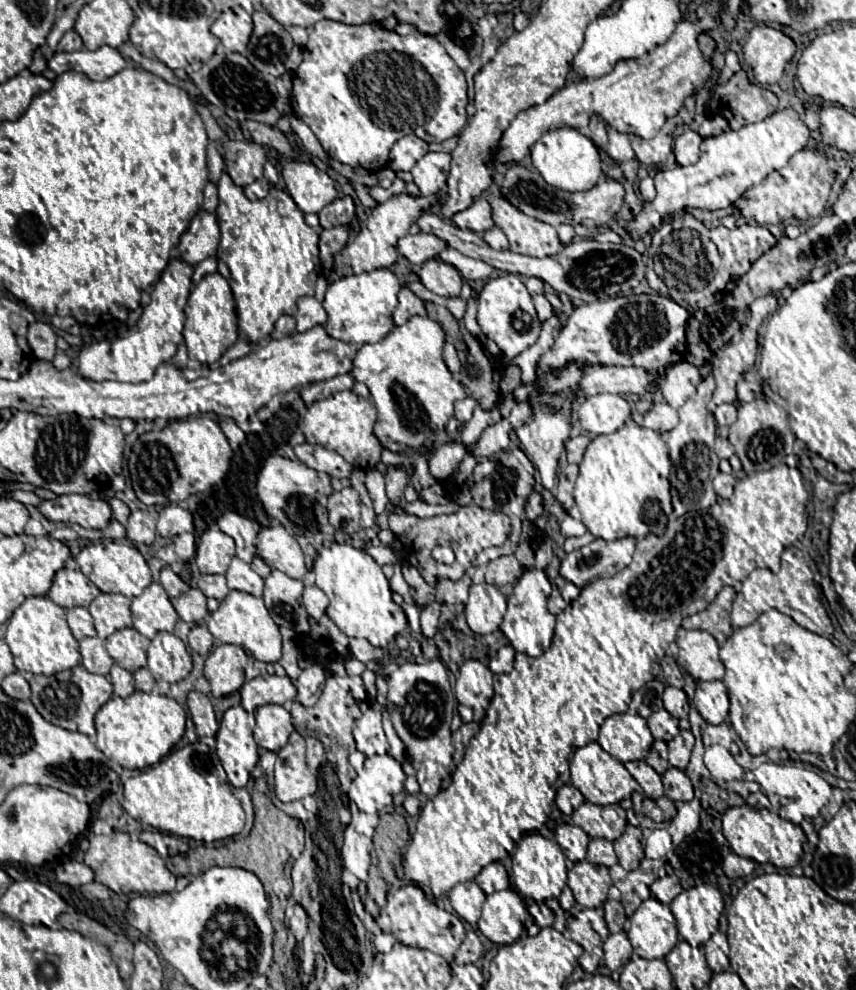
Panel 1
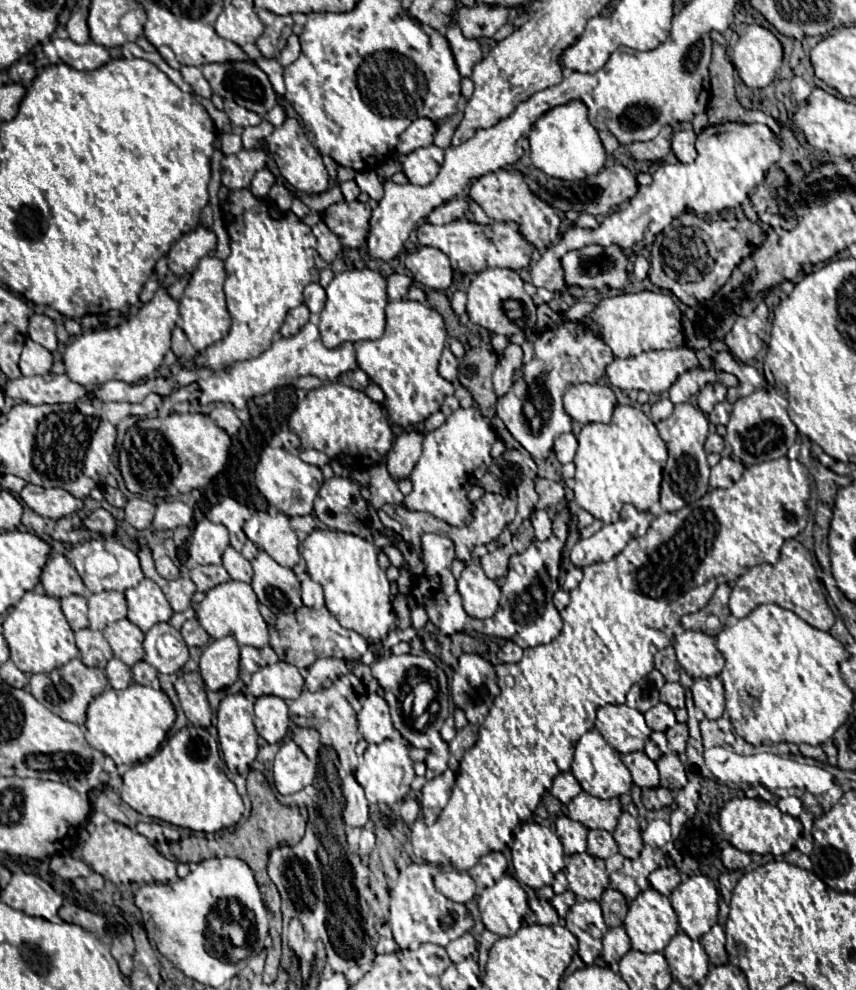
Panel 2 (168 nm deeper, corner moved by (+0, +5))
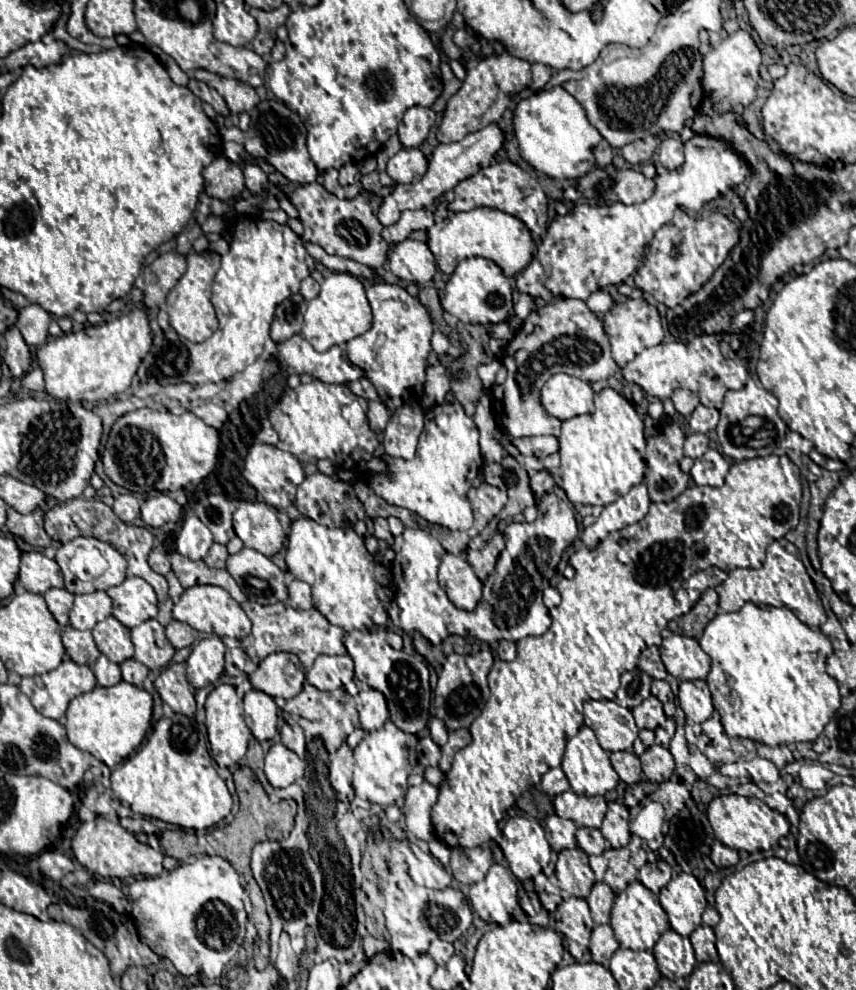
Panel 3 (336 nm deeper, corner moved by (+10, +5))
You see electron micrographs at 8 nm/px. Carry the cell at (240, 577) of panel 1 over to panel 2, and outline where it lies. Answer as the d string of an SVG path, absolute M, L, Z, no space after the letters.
M232 546L226 548L222 560L224 560L224 568L226 568L226 572L230 574L232 580L240 580L240 582L246 582L246 584L252 582L252 576L254 576L252 564L240 552L236 552Z

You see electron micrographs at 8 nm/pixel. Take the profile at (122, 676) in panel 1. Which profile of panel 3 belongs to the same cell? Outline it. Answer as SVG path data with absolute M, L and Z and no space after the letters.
M100 656L94 666L92 666L94 674L96 674L96 680L98 680L98 686L114 686L122 680L122 674L120 674L120 666L110 662L106 656Z

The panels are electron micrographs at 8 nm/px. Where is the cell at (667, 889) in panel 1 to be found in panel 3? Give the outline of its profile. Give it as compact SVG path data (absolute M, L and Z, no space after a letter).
M658 860L654 864L642 866L640 874L638 874L638 880L646 888L650 888L654 894L658 894L660 888L664 888L670 882L670 874L672 874L672 868L664 860Z

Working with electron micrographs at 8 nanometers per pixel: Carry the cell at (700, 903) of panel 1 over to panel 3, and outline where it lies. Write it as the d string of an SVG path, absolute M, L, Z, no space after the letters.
M692 874L674 876L660 890L660 904L668 914L672 930L680 936L690 936L702 924L702 912L708 906L704 888Z

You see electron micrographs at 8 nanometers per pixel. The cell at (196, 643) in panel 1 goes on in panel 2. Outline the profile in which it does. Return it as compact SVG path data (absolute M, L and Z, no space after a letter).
M186 620L182 626L182 638L188 646L206 646L210 642L210 636L206 634L206 630L200 626L198 620Z

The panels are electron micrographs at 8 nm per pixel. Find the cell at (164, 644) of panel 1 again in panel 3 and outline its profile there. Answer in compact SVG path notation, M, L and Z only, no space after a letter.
M146 620L130 630L132 644L136 648L134 658L148 666L150 670L160 670L170 664L174 648L164 634L164 626L156 620Z

